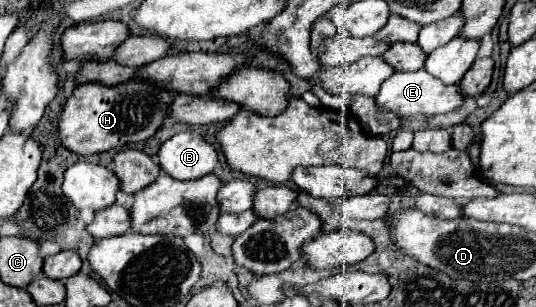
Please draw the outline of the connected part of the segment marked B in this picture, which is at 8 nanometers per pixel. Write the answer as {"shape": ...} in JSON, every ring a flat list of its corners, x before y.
{"shape":[[181,132,159,148,159,166,175,180,197,180,217,166,215,148,197,132]]}

